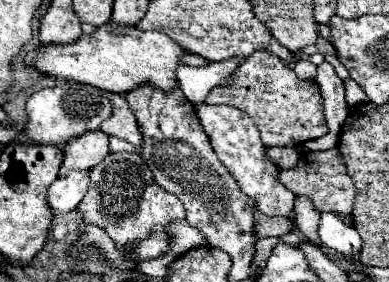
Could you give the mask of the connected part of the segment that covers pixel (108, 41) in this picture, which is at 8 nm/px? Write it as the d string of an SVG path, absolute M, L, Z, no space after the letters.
M108 22L100 28L96 28L94 34L90 34L90 36L84 34L80 40L76 40L72 44L52 44L48 48L42 46L38 52L28 52L26 64L34 66L40 72L46 72L50 76L84 82L84 84L90 84L90 86L96 86L100 90L114 92L114 94L128 94L128 92L132 92L132 88L140 88L146 84L170 92L178 86L176 70L178 70L178 66L182 66L182 56L186 56L186 54L188 52L178 42L170 40L170 36L166 36L164 32L144 32L138 28L126 28L126 26L116 26L116 24Z

